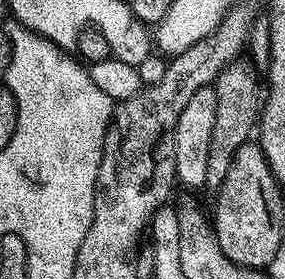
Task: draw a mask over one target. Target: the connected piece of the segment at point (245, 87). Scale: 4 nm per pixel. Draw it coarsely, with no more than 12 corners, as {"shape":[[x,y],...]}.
{"shape":[[244,61],[214,81],[217,121],[205,164],[218,189],[256,134],[261,75]]}

